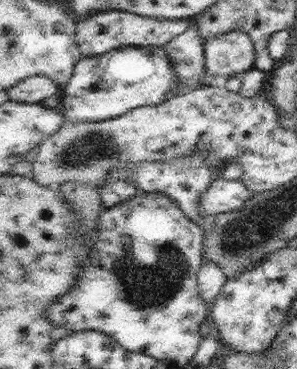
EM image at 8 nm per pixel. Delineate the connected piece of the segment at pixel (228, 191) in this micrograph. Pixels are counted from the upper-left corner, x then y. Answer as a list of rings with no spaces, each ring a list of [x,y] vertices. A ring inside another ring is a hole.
[[[218,176],[212,188],[203,197],[201,212],[206,217],[243,209],[255,195],[256,193],[249,190],[242,180],[225,179]]]

